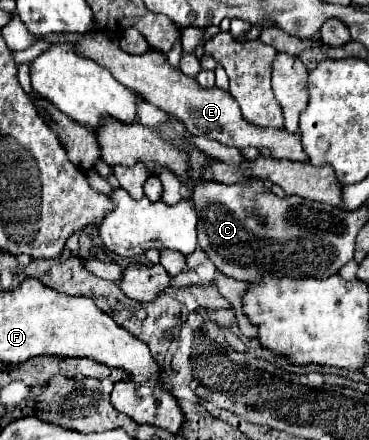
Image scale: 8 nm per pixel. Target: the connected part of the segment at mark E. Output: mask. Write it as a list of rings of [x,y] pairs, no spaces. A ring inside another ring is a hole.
[[[97,32],[95,38],[83,36],[79,42],[75,42],[75,46],[77,46],[77,52],[81,52],[81,56],[87,56],[97,64],[105,66],[107,70],[111,70],[111,74],[123,86],[141,94],[145,102],[183,120],[193,136],[205,136],[209,140],[221,142],[223,146],[231,146],[239,150],[249,146],[269,148],[273,158],[287,158],[287,160],[299,160],[299,162],[309,160],[309,156],[305,156],[305,148],[301,144],[299,132],[291,134],[285,128],[253,128],[253,124],[243,120],[239,112],[239,104],[233,96],[229,96],[229,92],[219,88],[209,88],[209,90],[201,88],[195,78],[185,76],[181,70],[173,70],[167,64],[167,56],[157,50],[149,50],[141,56],[127,54],[119,48],[119,40],[115,36],[107,36],[105,32]]]

